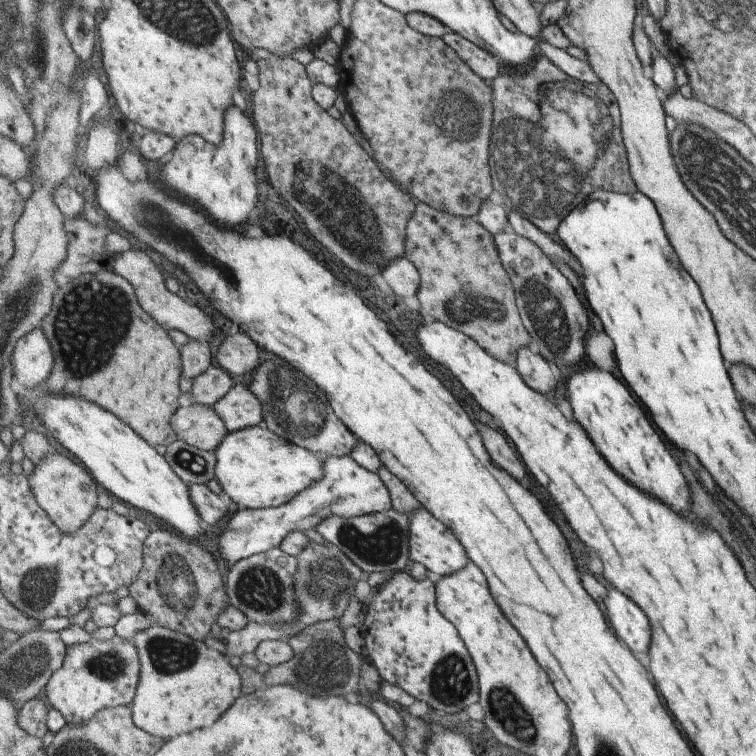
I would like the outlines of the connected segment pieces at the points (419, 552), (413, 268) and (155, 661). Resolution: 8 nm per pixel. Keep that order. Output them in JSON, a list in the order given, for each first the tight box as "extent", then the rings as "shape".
[{"extent":[410,510,467,577],"shape":[[[418,510],[410,514],[410,560],[413,562],[421,563],[426,569],[445,577],[454,575],[467,564],[467,552],[461,546],[459,540],[455,540],[455,534],[441,524],[431,512],[427,510]]]},{"extent":[383,257,422,298],"shape":[[[407,257],[391,260],[383,270],[383,278],[399,298],[417,297],[422,287],[418,267]]]},{"extent":[131,624,241,738],"shape":[[[158,624],[135,634],[133,644],[137,645],[142,660],[142,674],[138,690],[131,705],[134,710],[135,724],[145,732],[159,738],[173,738],[179,734],[189,734],[205,726],[213,726],[241,694],[241,676],[229,664],[227,654],[211,650],[203,641],[194,640],[189,634],[179,633]]]}]

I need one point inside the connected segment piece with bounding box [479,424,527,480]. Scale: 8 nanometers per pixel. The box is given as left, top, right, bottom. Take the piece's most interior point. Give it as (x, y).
(499, 448)

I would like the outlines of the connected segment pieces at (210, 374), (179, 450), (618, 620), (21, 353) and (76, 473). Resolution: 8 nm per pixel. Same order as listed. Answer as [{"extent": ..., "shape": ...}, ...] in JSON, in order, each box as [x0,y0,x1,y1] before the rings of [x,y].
[{"extent":[190,365,236,406],"shape":[[[220,365],[200,374],[190,389],[193,403],[215,406],[236,385],[235,378]]]},{"extent":[166,439,216,485],"shape":[[[182,439],[166,450],[166,460],[187,485],[203,485],[216,479],[216,454],[189,445]]]},{"extent":[605,588,651,654],"shape":[[[609,588],[605,608],[607,618],[611,620],[611,628],[615,628],[615,634],[623,642],[627,642],[635,654],[645,654],[651,644],[651,626],[645,612],[631,598],[615,588]]]},{"extent":[14,327,55,390],"shape":[[[42,327],[23,336],[14,352],[15,376],[29,390],[46,384],[55,366],[53,346]]]},{"extent":[28,450,102,532],"shape":[[[54,450],[49,452],[43,462],[34,466],[28,480],[39,504],[63,532],[77,532],[98,507],[97,498],[102,488],[87,467],[79,466],[65,454],[58,454]]]}]

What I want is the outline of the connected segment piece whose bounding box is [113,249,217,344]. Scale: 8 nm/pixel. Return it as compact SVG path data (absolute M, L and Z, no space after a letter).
M131 249L127 252L117 254L114 257L114 270L133 284L141 306L143 306L163 328L183 332L188 338L195 340L195 342L203 342L203 344L206 344L214 332L217 332L215 331L215 326L213 326L213 320L211 320L201 308L197 308L195 304L185 302L181 296L171 294L171 292L167 290L163 274L159 272L159 268L155 266L155 262L153 262L145 252Z

